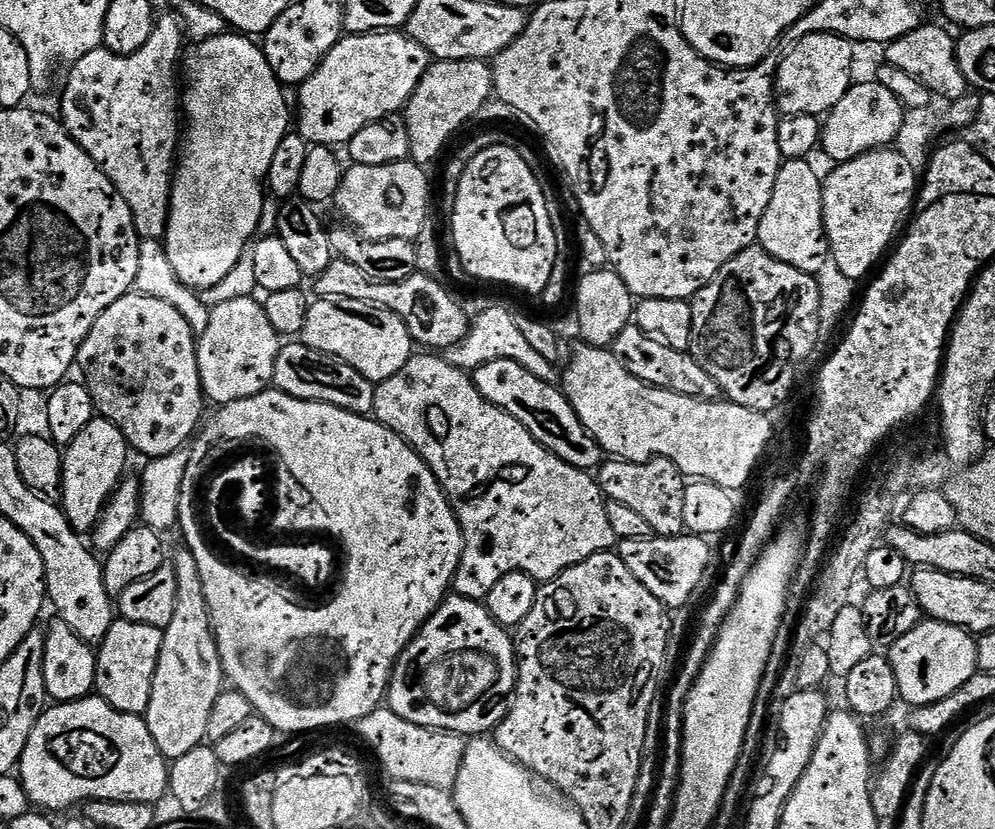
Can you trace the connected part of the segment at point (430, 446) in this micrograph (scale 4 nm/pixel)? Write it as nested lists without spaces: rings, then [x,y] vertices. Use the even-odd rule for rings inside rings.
[[[414,354],[398,370],[398,374],[390,374],[390,378],[379,381],[376,384],[376,393],[374,394],[374,410],[372,416],[380,424],[384,424],[414,449],[420,457],[430,466],[434,478],[440,483],[440,489],[446,493],[449,502],[452,504],[454,514],[460,523],[460,529],[464,535],[464,549],[462,558],[458,562],[456,576],[452,579],[451,591],[462,598],[470,598],[481,602],[487,601],[491,588],[498,583],[498,578],[506,578],[506,574],[511,572],[525,572],[532,576],[537,582],[547,582],[554,579],[558,574],[562,574],[570,566],[590,558],[596,552],[610,552],[617,547],[618,541],[610,526],[610,518],[606,518],[606,497],[600,490],[599,483],[592,480],[587,471],[583,468],[570,466],[562,458],[555,456],[549,448],[543,448],[535,438],[522,426],[522,422],[515,420],[509,412],[504,412],[498,406],[494,406],[476,389],[476,381],[463,368],[456,368],[450,362],[446,362],[443,355],[424,354],[420,356]]]

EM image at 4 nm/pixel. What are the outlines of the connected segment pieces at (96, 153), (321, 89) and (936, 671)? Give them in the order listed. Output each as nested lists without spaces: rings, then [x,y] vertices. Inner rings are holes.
[[[175,14],[161,15],[157,19],[150,38],[146,41],[146,46],[142,46],[142,50],[138,50],[129,56],[119,56],[114,54],[109,48],[101,46],[94,49],[90,54],[86,54],[77,64],[71,65],[69,72],[72,73],[69,74],[68,81],[64,84],[64,97],[60,100],[58,116],[68,135],[72,137],[73,142],[79,148],[86,150],[86,154],[102,169],[106,174],[106,178],[110,178],[110,182],[116,187],[118,194],[122,194],[122,198],[126,198],[126,202],[130,206],[130,214],[134,218],[136,234],[141,240],[154,239],[163,241],[168,229],[168,211],[172,201],[172,178],[178,159],[178,145],[182,140],[182,92],[178,87],[178,65],[181,63],[182,53],[185,51],[185,48],[186,33],[182,27],[180,17]]]
[[[389,30],[387,32],[361,32],[359,34],[345,35],[322,58],[318,70],[306,78],[306,82],[299,85],[300,113],[295,113],[294,124],[303,140],[309,145],[327,144],[329,146],[346,146],[362,126],[379,124],[387,121],[395,114],[403,113],[408,99],[412,97],[414,90],[422,74],[426,74],[430,63],[428,51],[418,42],[414,42],[403,31]]]
[[[925,619],[910,634],[891,641],[886,655],[898,678],[899,699],[908,706],[917,708],[930,702],[938,702],[954,694],[978,672],[977,637],[953,624],[941,620]]]

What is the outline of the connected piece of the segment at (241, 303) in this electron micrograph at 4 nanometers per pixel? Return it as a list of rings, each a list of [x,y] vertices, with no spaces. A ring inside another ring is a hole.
[[[255,295],[233,298],[228,302],[213,307],[209,314],[206,332],[198,336],[196,357],[200,381],[204,387],[204,395],[213,405],[238,402],[242,398],[250,398],[259,392],[269,391],[274,378],[274,362],[278,362],[278,354],[282,347],[282,338],[274,326],[270,326],[270,318],[266,318],[263,303]]]

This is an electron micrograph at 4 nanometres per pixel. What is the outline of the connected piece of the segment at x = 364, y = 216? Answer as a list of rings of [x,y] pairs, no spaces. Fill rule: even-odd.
[[[411,159],[386,166],[352,164],[345,171],[340,183],[340,189],[334,201],[335,207],[340,207],[341,214],[345,216],[341,217],[368,240],[415,241],[422,226],[430,218],[430,212],[428,212],[428,176],[424,172],[427,171]]]

